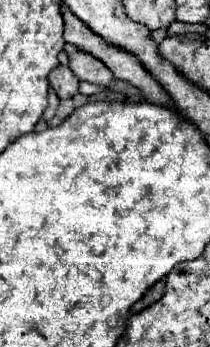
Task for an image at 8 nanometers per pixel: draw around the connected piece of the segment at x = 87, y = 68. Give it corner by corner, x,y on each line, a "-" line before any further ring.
82,50
72,52
68,58
70,58
68,66
76,74
78,80
100,84
100,86
108,86
110,84
112,72
98,58
92,58
90,54
84,54

